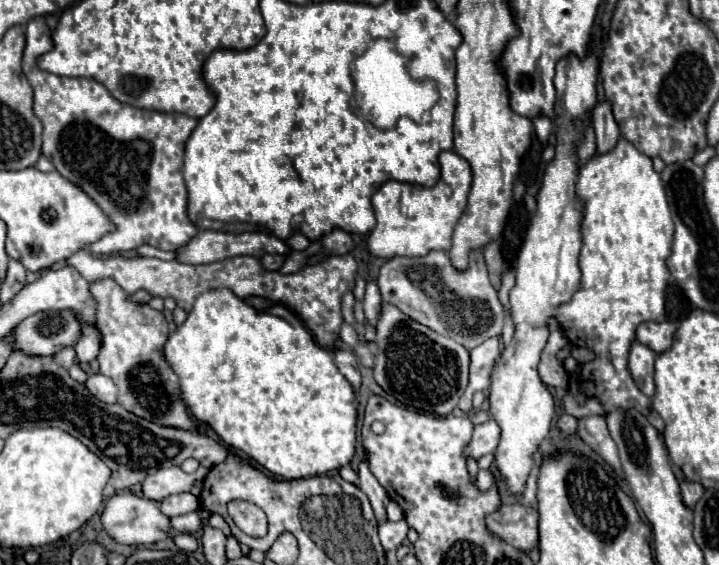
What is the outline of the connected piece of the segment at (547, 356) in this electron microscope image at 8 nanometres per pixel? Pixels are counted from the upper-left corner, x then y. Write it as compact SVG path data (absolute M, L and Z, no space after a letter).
M556 328L550 334L550 340L542 352L542 360L540 360L540 378L544 384L552 386L552 388L562 388L568 390L568 372L564 368L564 364L558 358L558 352L568 344L568 340L564 338L562 330Z

